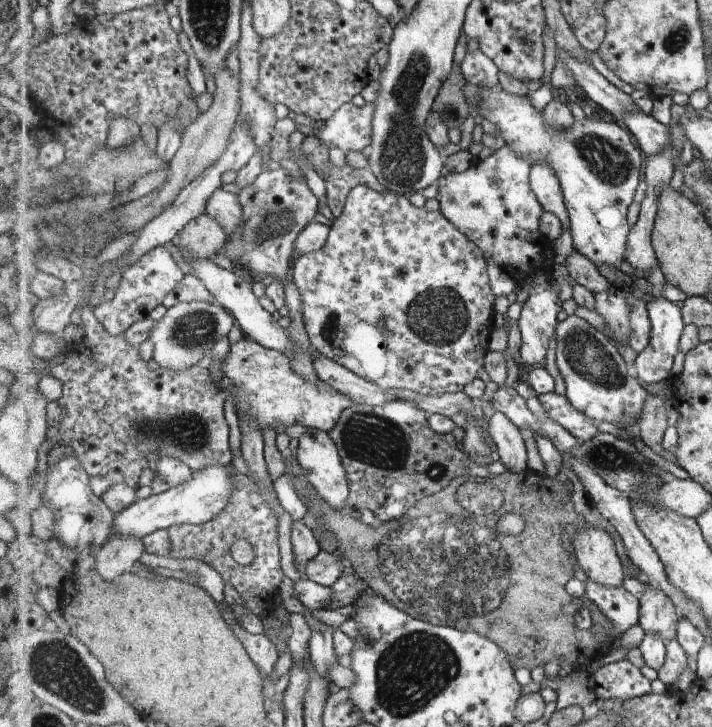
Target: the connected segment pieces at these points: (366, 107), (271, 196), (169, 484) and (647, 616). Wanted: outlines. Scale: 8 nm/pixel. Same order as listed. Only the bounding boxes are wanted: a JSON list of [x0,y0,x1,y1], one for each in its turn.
[[317,102,375,154],[220,168,319,280],[149,457,194,495],[640,581,679,643]]

